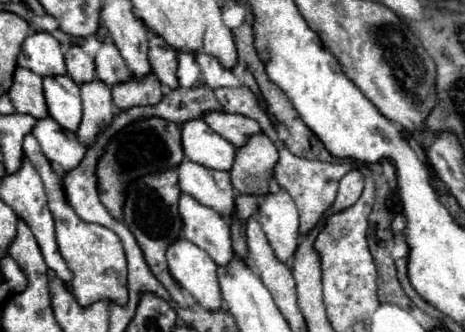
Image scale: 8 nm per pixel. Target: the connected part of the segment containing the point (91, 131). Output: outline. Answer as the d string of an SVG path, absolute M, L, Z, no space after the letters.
M92 79L80 85L80 95L84 105L84 115L76 135L88 147L94 143L96 135L110 125L116 109L114 109L108 85L104 85L104 81L100 79Z

